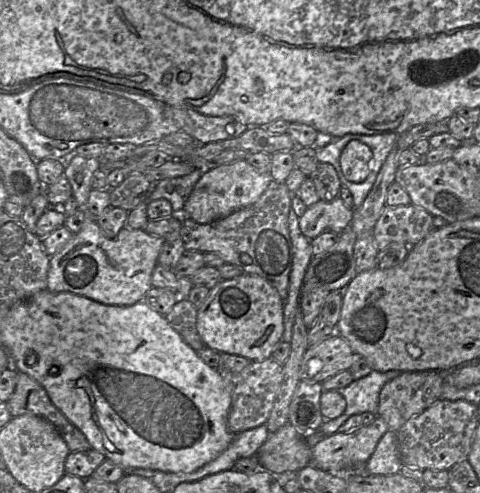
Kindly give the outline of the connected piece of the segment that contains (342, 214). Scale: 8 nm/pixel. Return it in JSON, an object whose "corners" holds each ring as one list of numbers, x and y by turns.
{"corners":[[338,196,330,201,318,201,307,208,299,218,301,232,310,240,315,239,323,232,341,234,350,228,353,208,347,208]]}

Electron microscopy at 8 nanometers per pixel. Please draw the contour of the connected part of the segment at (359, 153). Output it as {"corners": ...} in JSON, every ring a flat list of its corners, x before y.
{"corners":[[350,141,340,155,344,177,352,183,362,183,371,171,371,149,360,141]]}

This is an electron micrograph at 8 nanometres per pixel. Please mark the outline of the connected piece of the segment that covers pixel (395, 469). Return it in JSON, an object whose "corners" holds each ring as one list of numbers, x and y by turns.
{"corners":[[387,431,364,464,364,471,366,475,392,475,400,472,402,464,396,432]]}

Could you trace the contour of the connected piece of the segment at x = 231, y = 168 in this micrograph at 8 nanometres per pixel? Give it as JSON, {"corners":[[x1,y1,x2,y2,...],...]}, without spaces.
{"corners":[[245,160,219,166,201,176,184,205,183,217,209,224,253,205,273,181,270,174,259,173]]}

